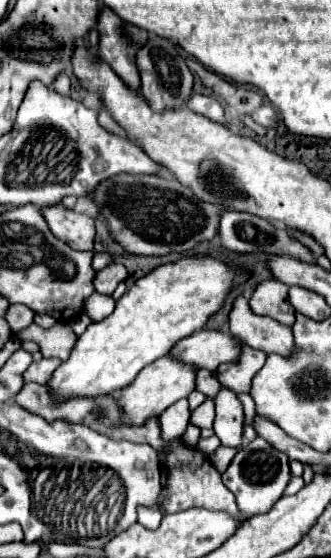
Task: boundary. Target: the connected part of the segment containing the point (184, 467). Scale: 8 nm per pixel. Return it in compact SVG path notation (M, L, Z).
M177 439L171 443L171 451L167 453L167 469L169 469L167 489L159 497L159 503L165 507L167 513L179 513L185 509L201 507L201 509L221 509L221 511L229 513L231 517L237 517L237 521L241 521L241 523L247 519L245 515L239 513L233 493L223 485L221 473L211 465L211 461L205 453L185 449L181 439Z

